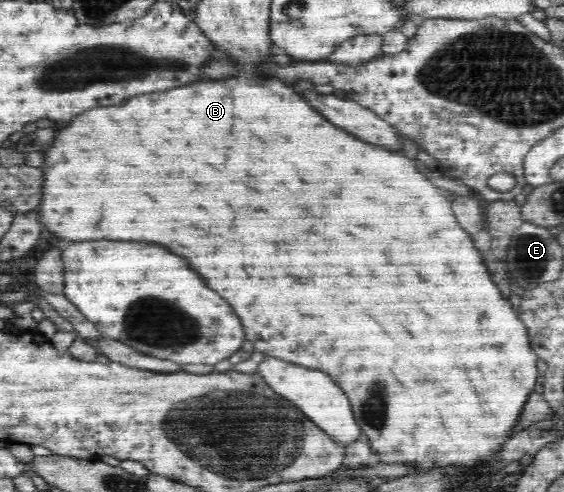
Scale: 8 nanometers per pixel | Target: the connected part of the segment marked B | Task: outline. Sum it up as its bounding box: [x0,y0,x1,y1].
[36,73,537,470]

